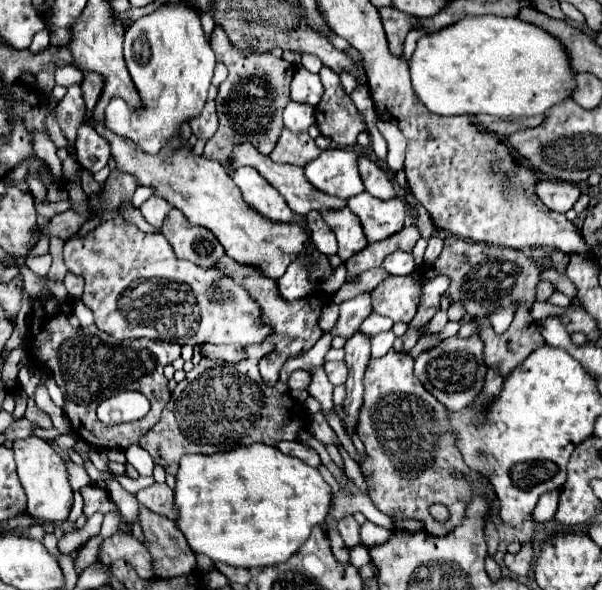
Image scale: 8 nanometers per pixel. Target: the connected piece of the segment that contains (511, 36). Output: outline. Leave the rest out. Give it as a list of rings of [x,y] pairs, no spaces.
[[[466,16],[418,40],[410,60],[412,86],[426,108],[440,116],[536,116],[574,92],[574,68],[560,40],[518,18]]]

